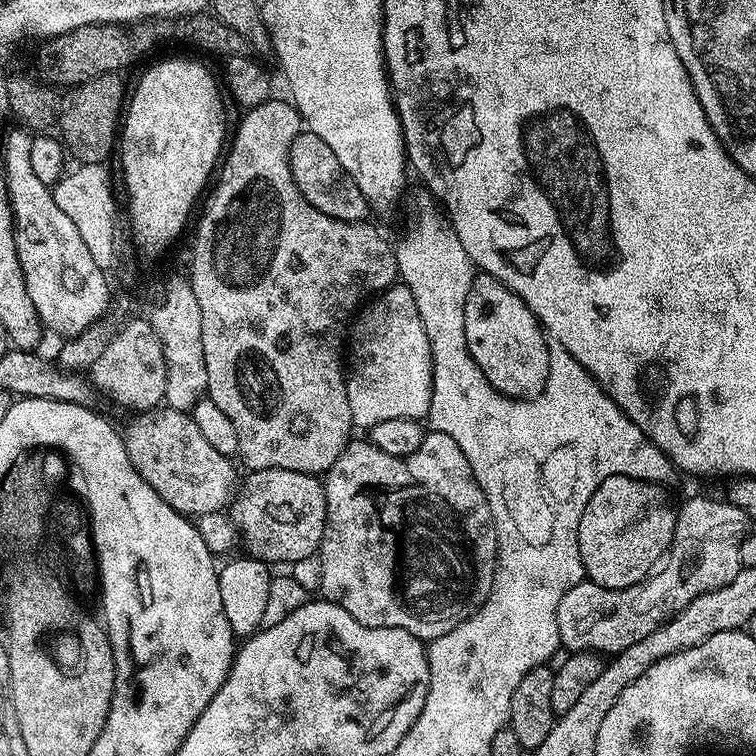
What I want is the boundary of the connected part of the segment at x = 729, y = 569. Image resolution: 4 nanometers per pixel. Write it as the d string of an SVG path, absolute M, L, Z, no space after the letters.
M696 496L693 500L686 501L684 505L679 505L672 547L667 553L666 563L659 570L653 571L648 579L629 588L603 588L593 580L585 578L578 586L562 594L562 602L558 602L556 611L561 645L565 649L568 648L569 653L615 654L634 646L634 642L642 642L646 634L654 634L654 630L661 628L687 604L694 602L694 598L734 582L742 567L740 547L744 537L749 535L748 524L750 524L749 516L735 502L723 504L722 501L711 500L708 496Z

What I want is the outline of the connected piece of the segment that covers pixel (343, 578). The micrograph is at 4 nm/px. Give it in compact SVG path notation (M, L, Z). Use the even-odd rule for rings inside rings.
M429 431L424 437L422 446L409 456L391 456L384 450L378 450L367 439L353 439L345 448L334 466L330 466L322 480L326 494L326 526L322 534L318 559L320 558L320 588L323 599L332 604L342 606L350 618L354 618L367 628L397 628L414 634L420 640L431 642L442 634L454 630L463 620L468 620L486 602L496 577L496 561L498 545L496 543L496 527L490 514L490 506L486 502L486 494L478 486L474 474L470 470L470 462L466 462L466 454L458 450L458 442L450 438L450 434Z

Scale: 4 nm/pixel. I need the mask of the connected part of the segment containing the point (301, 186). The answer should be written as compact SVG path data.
M301 130L292 140L290 146L290 170L302 198L314 206L322 214L330 214L330 218L338 218L346 222L364 222L369 219L368 200L358 190L354 178L342 170L342 162L334 158L330 146L318 138L318 134Z

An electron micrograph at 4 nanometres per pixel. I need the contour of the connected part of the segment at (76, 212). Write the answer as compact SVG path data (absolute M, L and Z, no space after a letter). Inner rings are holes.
M83 164L65 173L53 187L53 196L55 202L58 203L58 208L62 210L70 222L73 222L74 227L78 229L78 234L86 243L86 248L90 250L90 254L94 257L94 262L102 269L111 269L110 266L114 260L116 252L116 204L110 186L110 176L107 172L107 167L104 164Z

